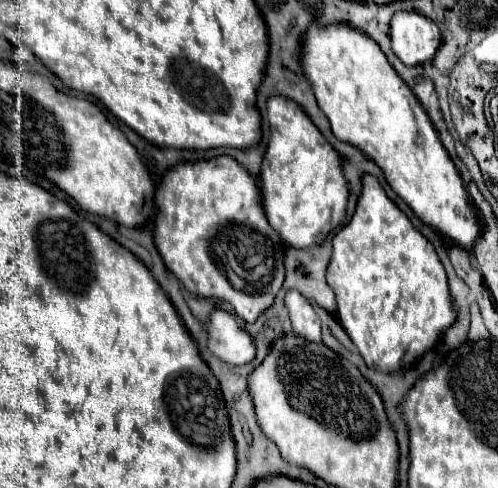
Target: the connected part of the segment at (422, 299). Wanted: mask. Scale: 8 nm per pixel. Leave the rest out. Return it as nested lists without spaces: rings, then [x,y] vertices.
[[[369,174],[363,178],[363,190],[351,222],[333,236],[333,256],[327,268],[327,282],[337,296],[337,318],[341,326],[357,346],[363,360],[379,366],[383,372],[401,370],[407,355],[411,356],[411,361],[407,356],[406,362],[413,366],[457,320],[447,274],[433,244],[413,228],[411,220],[387,198],[379,180]]]

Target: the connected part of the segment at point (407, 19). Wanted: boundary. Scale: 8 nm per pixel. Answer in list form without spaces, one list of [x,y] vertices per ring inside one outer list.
[[[401,10],[391,20],[391,42],[403,64],[425,64],[441,46],[441,30],[427,16]]]

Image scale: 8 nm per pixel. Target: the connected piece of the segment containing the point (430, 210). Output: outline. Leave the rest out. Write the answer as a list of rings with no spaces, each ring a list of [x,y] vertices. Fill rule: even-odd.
[[[311,26],[301,46],[301,64],[313,86],[319,108],[327,114],[331,122],[333,134],[339,140],[351,142],[353,146],[363,150],[383,170],[393,192],[397,192],[407,202],[407,206],[415,212],[415,216],[423,224],[439,230],[441,234],[451,238],[457,246],[471,248],[477,236],[481,234],[475,204],[467,194],[465,184],[461,182],[461,174],[457,172],[453,160],[443,148],[439,134],[433,130],[427,112],[423,110],[411,88],[403,82],[403,78],[399,78],[395,68],[389,64],[379,44],[375,44],[375,40],[371,40],[367,34],[351,26],[327,26],[327,28]]]

